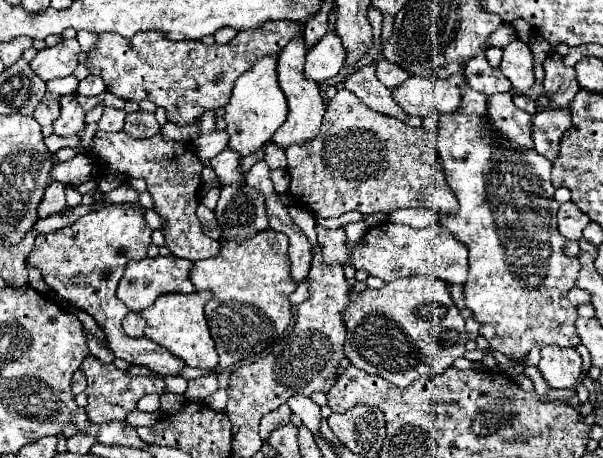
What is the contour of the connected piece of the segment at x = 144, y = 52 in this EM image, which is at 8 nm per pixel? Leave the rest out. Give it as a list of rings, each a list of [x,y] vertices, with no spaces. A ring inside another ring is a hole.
[[[293,20],[265,22],[261,28],[237,32],[227,44],[205,46],[201,40],[165,40],[157,32],[125,40],[113,32],[97,34],[97,42],[87,54],[89,74],[103,78],[107,92],[131,100],[151,100],[165,108],[167,120],[177,126],[197,124],[205,110],[217,110],[229,104],[235,80],[245,74],[261,56],[277,54],[295,36],[301,36],[305,24]]]

